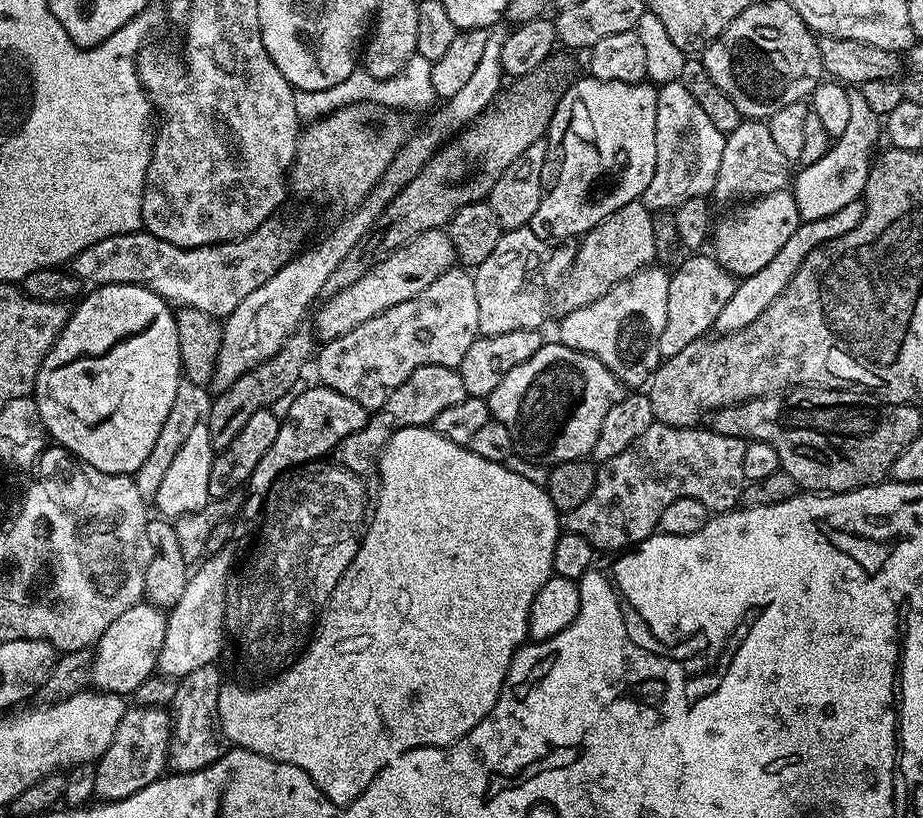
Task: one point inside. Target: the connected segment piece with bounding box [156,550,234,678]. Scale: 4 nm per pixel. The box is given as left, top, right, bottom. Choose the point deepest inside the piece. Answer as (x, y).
(195, 631)

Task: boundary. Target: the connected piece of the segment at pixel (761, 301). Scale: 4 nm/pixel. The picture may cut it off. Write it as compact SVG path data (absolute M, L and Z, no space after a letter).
M859 198L847 203L842 210L828 214L826 218L805 220L800 223L798 230L794 230L794 234L790 234L790 238L784 243L782 250L778 250L778 254L774 254L774 258L770 258L768 265L762 266L762 270L758 270L758 274L750 274L737 283L730 302L726 302L726 306L722 306L722 314L718 314L715 331L723 334L742 330L742 326L750 326L750 322L754 322L754 318L758 318L758 314L762 314L762 310L766 310L766 306L770 306L770 302L774 302L774 298L778 298L782 294L782 290L786 290L790 278L794 278L794 274L798 274L798 266L802 266L802 262L806 262L806 254L810 254L816 248L821 248L823 244L834 238L842 238L842 234L854 230L854 226L858 226L858 222L862 222L863 217L864 202Z

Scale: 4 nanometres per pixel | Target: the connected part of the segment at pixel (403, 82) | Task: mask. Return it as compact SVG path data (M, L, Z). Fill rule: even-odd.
M412 56L406 67L393 78L378 79L363 68L352 71L349 78L343 79L336 86L327 90L302 91L294 90L294 108L301 121L311 122L332 113L336 109L352 104L378 104L395 108L399 112L406 110L422 110L437 99L433 90L432 61L421 56Z

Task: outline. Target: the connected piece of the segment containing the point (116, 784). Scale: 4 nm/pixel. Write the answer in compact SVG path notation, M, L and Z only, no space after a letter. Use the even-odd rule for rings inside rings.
M164 706L129 707L114 730L110 746L95 761L97 778L94 781L95 799L100 802L125 800L138 790L160 779L168 768L168 747L172 737L172 716Z

